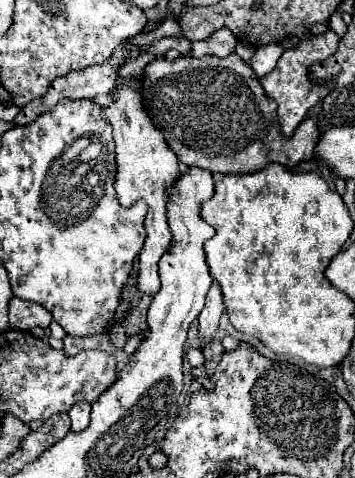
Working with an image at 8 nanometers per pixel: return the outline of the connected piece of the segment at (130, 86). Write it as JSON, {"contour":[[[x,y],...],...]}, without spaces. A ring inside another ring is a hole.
{"contour":[[[126,78],[122,84],[118,84],[112,90],[112,102],[110,106],[102,108],[102,116],[112,126],[114,144],[116,144],[116,194],[122,206],[132,206],[136,200],[146,200],[148,214],[144,220],[146,228],[146,240],[140,252],[140,272],[138,272],[138,290],[146,294],[156,294],[160,290],[160,278],[158,278],[158,260],[168,250],[172,234],[168,228],[166,218],[166,188],[180,176],[180,164],[176,154],[168,148],[166,138],[160,134],[160,130],[150,122],[148,112],[142,104],[142,84],[138,78]]]}

